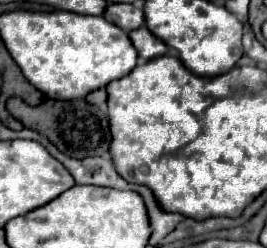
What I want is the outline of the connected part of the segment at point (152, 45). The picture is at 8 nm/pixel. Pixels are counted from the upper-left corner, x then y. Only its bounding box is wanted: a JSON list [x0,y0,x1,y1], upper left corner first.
[130,26,168,64]

